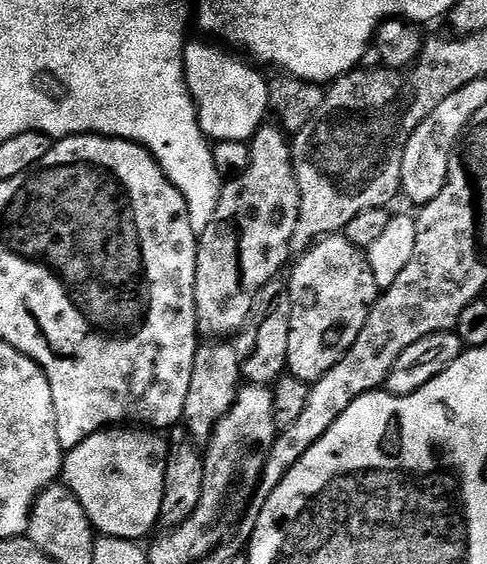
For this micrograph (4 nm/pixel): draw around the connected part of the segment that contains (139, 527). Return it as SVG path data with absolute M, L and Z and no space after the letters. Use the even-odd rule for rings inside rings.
M108 428L89 436L81 444L66 451L63 460L62 481L67 489L75 493L81 508L85 508L91 525L100 535L109 538L143 540L143 537L151 529L159 526L161 500L165 492L168 443L162 442L158 437L162 438L158 433L147 428L119 428L116 430Z

